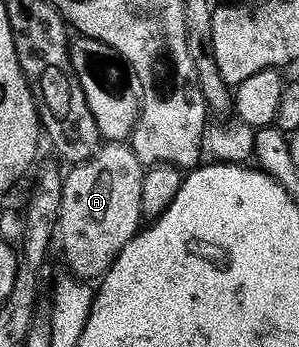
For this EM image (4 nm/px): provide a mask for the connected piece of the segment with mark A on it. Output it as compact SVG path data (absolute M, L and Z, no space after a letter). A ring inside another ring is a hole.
M107 142L100 145L87 162L74 163L64 173L61 188L61 204L57 223L57 242L63 245L63 254L67 257L67 266L72 275L84 280L98 280L107 273L113 260L129 244L134 234L141 229L141 180L144 165L131 150L130 145L121 142Z

